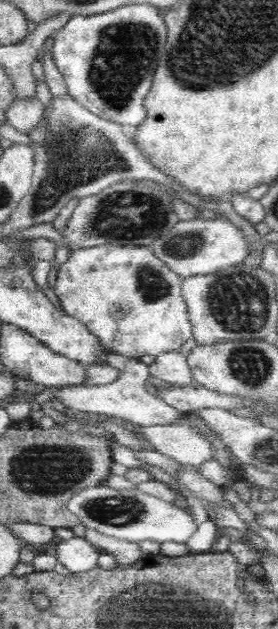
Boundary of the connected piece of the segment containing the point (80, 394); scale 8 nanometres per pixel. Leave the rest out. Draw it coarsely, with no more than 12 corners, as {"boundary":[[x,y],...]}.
{"boundary":[[107,353],[119,377],[104,386],[72,386],[64,407],[140,426],[189,414],[146,392],[148,365]]}

